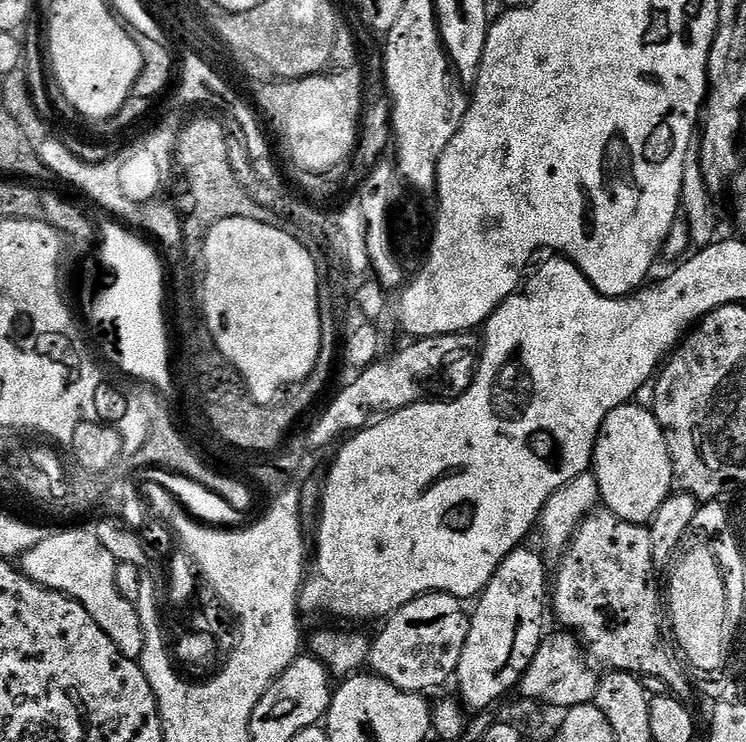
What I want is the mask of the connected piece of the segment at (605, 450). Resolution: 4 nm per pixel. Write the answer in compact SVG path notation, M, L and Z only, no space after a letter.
M629 402L610 410L596 439L594 475L602 504L626 522L647 525L674 492L674 469L668 437L647 407Z

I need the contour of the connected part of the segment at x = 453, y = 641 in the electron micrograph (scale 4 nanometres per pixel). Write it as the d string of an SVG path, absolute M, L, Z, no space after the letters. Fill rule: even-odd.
M427 592L424 596L415 596L393 616L387 617L380 637L375 637L370 653L371 671L407 692L428 694L431 688L440 688L447 680L449 683L458 670L458 662L462 658L462 650L466 646L468 637L470 616L467 611L464 613L464 608L465 605L457 596L451 596L445 592Z

